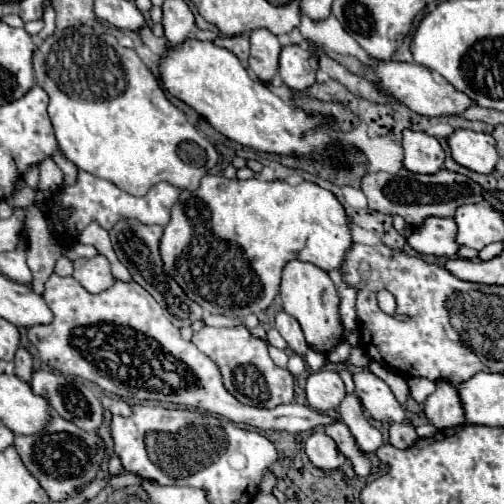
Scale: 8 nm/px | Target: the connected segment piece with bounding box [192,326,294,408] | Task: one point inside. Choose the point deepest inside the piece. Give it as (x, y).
(249, 374)

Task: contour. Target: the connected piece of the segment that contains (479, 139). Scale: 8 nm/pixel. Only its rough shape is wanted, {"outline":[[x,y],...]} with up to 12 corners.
{"outline":[[456,128],[448,136],[452,158],[480,174],[494,172],[490,134]]}

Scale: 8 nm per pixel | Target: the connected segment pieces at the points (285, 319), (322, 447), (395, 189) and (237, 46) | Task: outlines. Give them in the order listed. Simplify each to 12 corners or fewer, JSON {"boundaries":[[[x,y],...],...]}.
{"boundaries":[[[276,314],[276,330],[296,354],[304,356],[308,344],[296,318]],[[316,430],[304,448],[320,470],[336,470],[346,462],[336,442]],[[364,174],[368,206],[418,228],[484,202],[464,174]],[[248,34],[218,36],[216,46],[230,50],[242,62],[248,60]]]}

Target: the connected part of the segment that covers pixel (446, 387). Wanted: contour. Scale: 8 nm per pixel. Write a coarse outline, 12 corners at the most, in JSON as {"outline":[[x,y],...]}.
{"outline":[[438,380],[424,402],[436,428],[466,422],[458,388]]}

